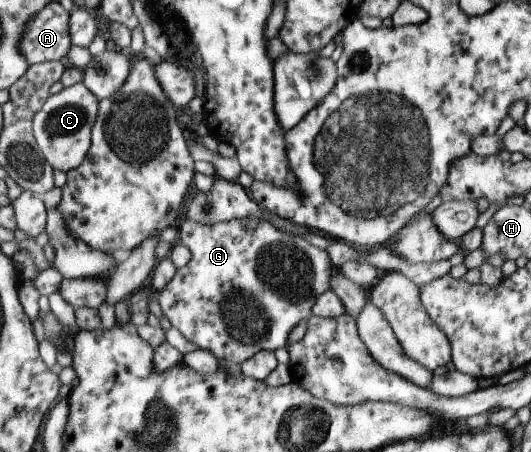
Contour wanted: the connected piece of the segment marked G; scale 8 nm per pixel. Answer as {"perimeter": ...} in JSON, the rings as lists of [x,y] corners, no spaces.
{"perimeter":[[[244,217],[242,219],[230,219],[230,221],[220,221],[214,225],[204,225],[198,221],[190,221],[186,219],[181,223],[178,229],[178,241],[182,242],[190,249],[190,261],[184,267],[176,268],[176,273],[172,277],[172,281],[168,281],[164,285],[164,289],[154,289],[153,286],[146,286],[138,289],[127,301],[130,303],[130,319],[128,323],[133,323],[135,326],[141,326],[148,321],[148,305],[150,301],[158,301],[164,315],[169,319],[171,327],[176,327],[180,333],[190,342],[198,345],[202,349],[208,349],[216,355],[217,359],[222,359],[224,362],[232,361],[232,363],[244,363],[259,351],[276,351],[276,349],[286,348],[288,345],[289,332],[302,320],[308,320],[312,315],[312,308],[317,297],[321,293],[326,293],[332,287],[332,269],[334,265],[326,253],[326,249],[308,243],[302,235],[288,233],[287,231],[276,228],[265,219],[258,217]]]}

